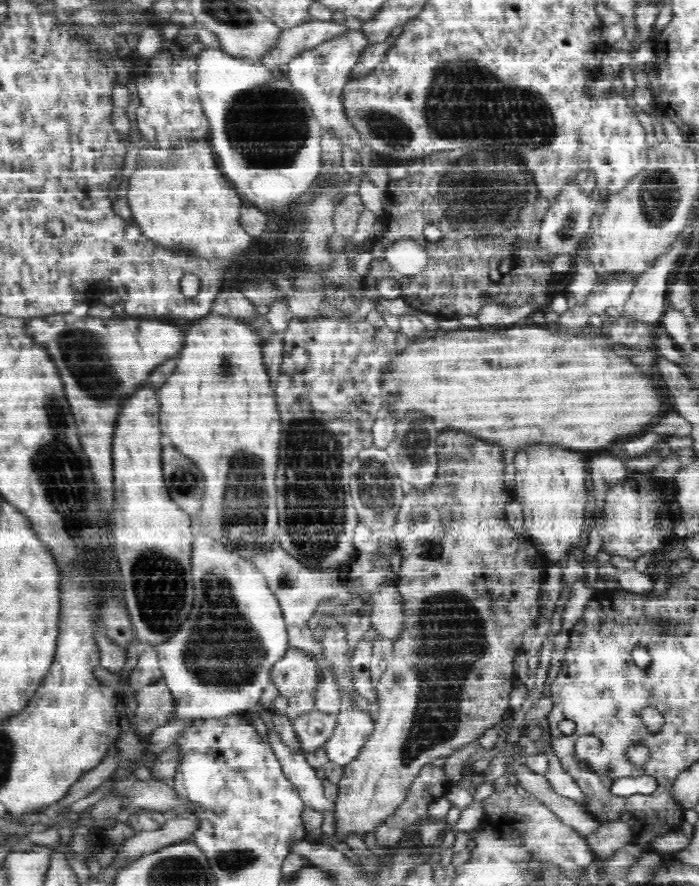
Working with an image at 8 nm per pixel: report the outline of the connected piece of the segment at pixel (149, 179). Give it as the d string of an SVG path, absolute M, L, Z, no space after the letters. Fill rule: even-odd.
M207 140L191 142L180 147L150 147L144 145L136 157L136 168L128 179L126 202L130 205L131 221L150 242L168 250L194 258L233 258L244 254L251 245L251 237L240 225L242 206L234 186L220 172L217 157Z

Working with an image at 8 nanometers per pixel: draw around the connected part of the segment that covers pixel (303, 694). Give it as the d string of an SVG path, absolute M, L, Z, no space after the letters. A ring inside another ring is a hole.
M296 649L288 650L288 654L273 666L271 680L279 689L279 694L288 700L286 710L288 719L293 720L315 707L312 690L316 681L316 665L315 661L308 658L304 652Z

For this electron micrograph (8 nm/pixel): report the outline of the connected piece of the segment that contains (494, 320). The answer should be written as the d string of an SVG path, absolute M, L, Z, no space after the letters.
M532 298L530 302L526 302L524 306L520 308L512 308L512 310L504 310L504 308L498 308L498 306L484 306L482 312L480 312L480 322L484 328L492 328L492 330L500 330L500 328L510 328L514 324L518 324L522 318L530 316L534 310L538 310L538 302Z

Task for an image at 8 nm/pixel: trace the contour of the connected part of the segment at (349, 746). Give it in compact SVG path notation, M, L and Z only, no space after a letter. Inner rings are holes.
M343 707L338 713L338 726L322 744L328 760L344 767L349 765L362 750L375 728L374 717L366 707Z

